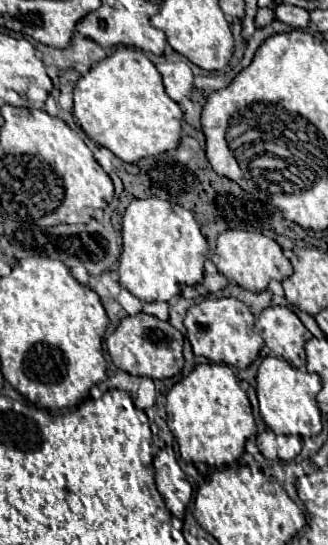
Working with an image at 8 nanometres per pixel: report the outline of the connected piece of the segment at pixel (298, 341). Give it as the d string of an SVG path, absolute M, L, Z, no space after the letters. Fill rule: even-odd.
M269 305L255 321L259 335L273 355L283 357L291 367L305 365L305 325L283 305Z

